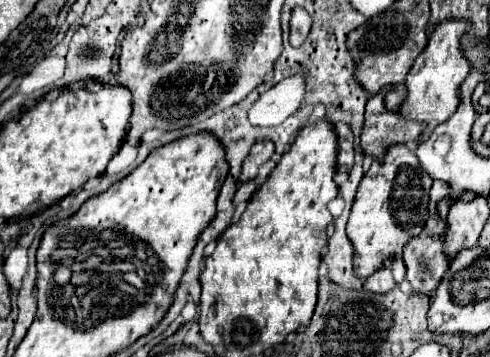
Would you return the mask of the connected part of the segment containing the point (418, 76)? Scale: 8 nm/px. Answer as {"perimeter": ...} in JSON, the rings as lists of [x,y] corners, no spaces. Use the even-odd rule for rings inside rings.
{"perimeter":[[[447,20],[445,24],[439,24],[437,32],[433,32],[433,36],[429,36],[425,50],[421,52],[421,56],[417,56],[413,68],[409,70],[409,76],[405,80],[407,96],[401,102],[401,106],[397,108],[397,112],[407,120],[427,124],[427,130],[423,130],[423,134],[419,136],[417,142],[427,140],[431,130],[435,126],[439,126],[441,122],[449,120],[461,102],[459,88],[471,70],[469,62],[465,60],[465,56],[459,48],[459,38],[463,36],[465,30],[469,30],[469,24],[465,24],[465,20]]]}

